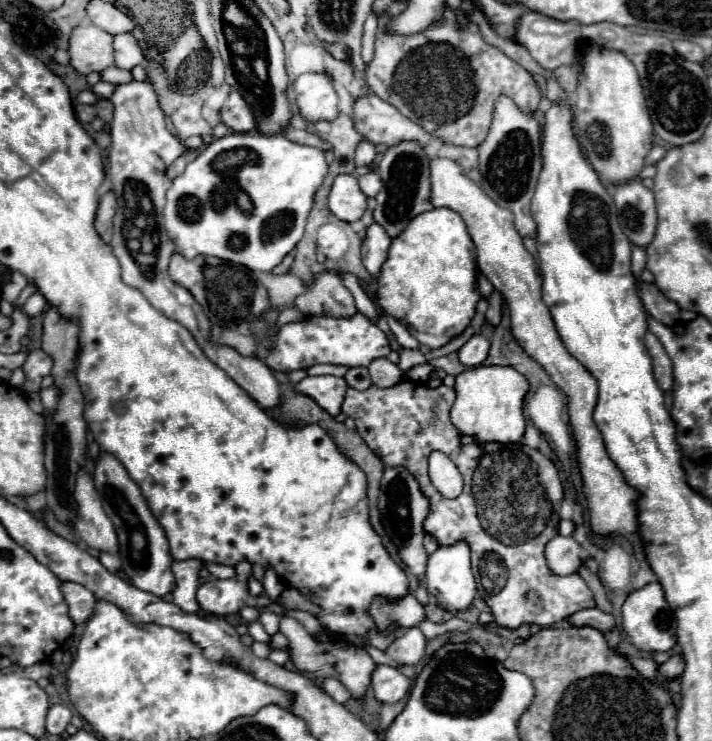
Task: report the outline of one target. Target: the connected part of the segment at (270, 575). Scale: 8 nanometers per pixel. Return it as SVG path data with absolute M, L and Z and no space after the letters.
M268 569L266 571L266 577L264 577L264 593L270 597L270 599L278 599L278 595L282 593L282 589L284 589L284 585L282 585L282 581L278 579L278 575L274 573L274 569Z

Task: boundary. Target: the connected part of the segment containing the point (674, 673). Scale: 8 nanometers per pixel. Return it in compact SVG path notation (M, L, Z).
M680 653L672 655L666 663L662 663L662 665L658 667L658 671L660 671L660 675L664 675L666 679L678 679L678 677L682 675L682 671L684 671L684 657L682 657Z

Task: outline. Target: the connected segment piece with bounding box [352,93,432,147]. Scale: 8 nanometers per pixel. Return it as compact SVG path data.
M374 93L364 95L364 97L358 97L358 99L354 101L352 119L354 119L356 131L358 131L364 139L368 139L370 143L374 143L374 145L382 143L382 145L392 147L392 145L398 145L398 143L410 141L410 139L418 141L420 145L426 145L426 143L432 139L420 125L416 125L416 123L412 123L410 119L406 119L394 105L390 105L390 103L382 101L382 99L378 99Z

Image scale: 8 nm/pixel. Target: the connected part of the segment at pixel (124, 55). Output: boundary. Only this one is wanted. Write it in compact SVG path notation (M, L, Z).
M122 33L114 37L114 57L116 57L116 67L120 69L132 69L146 61L142 47L138 45L136 37L130 33Z

